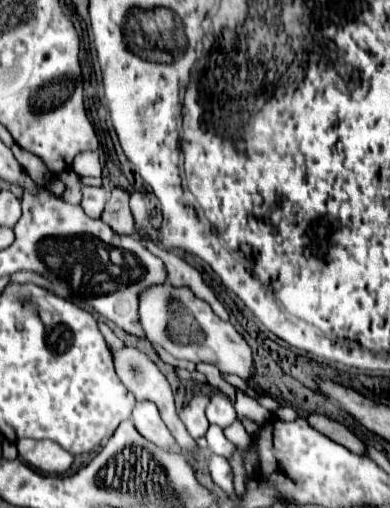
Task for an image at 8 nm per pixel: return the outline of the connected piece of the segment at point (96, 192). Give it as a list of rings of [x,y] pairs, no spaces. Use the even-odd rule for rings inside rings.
[[[82,187],[80,205],[88,217],[100,217],[104,203],[108,199],[108,189],[104,187]]]

